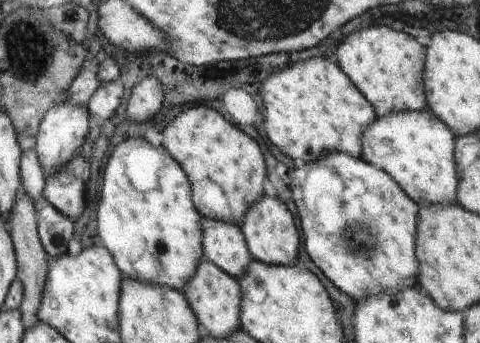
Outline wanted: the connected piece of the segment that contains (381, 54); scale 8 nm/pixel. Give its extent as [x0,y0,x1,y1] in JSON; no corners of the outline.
[334,25,427,117]

